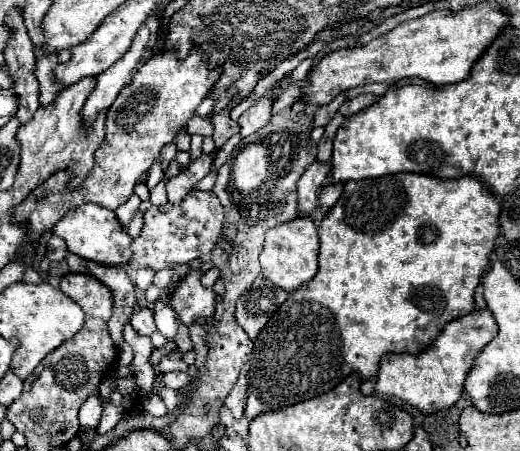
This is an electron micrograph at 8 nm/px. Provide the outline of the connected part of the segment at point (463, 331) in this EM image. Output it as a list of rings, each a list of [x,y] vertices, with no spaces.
[[[487,308],[473,310],[471,314],[451,320],[447,326],[443,326],[439,338],[419,354],[411,356],[385,354],[379,364],[375,390],[379,394],[397,396],[425,414],[449,408],[461,398],[463,382],[475,358],[495,336],[497,336],[497,322],[491,316],[491,312]]]

